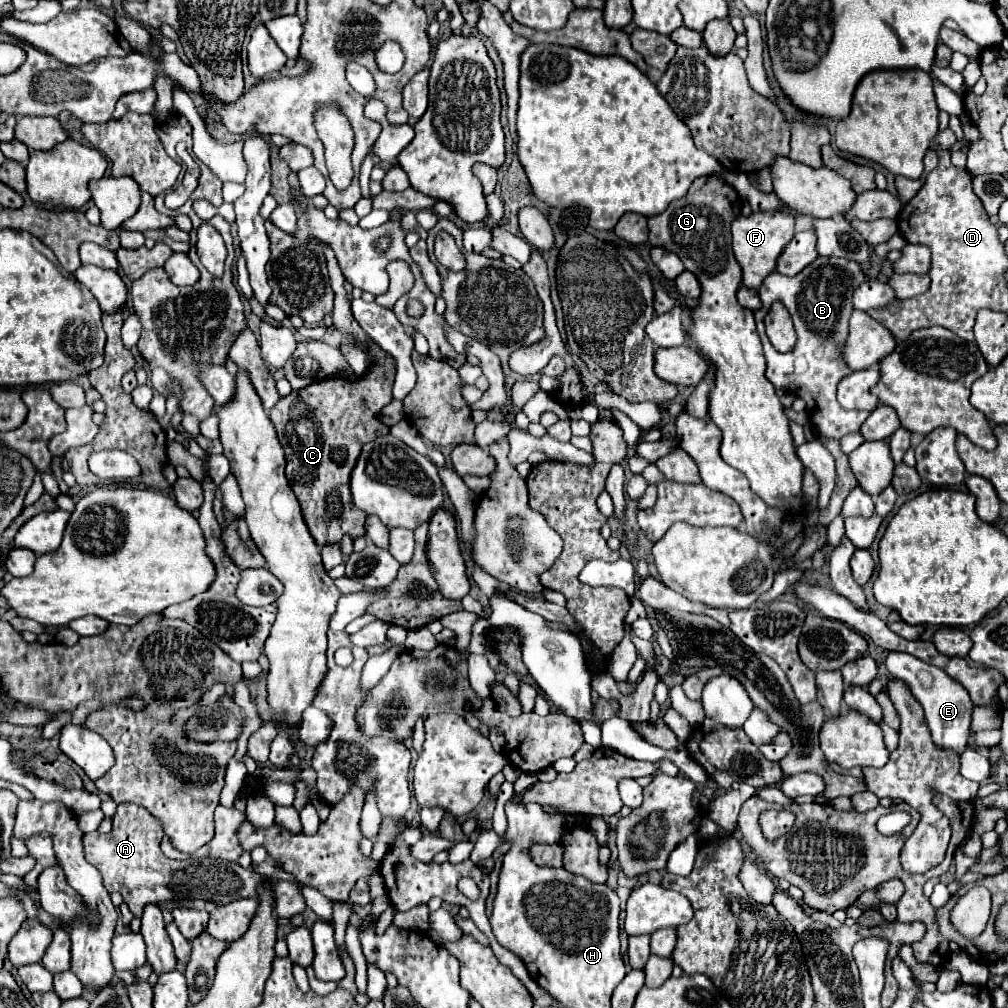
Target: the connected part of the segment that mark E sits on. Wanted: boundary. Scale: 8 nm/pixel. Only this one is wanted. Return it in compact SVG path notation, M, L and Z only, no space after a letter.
M896 651L890 653L886 657L886 669L890 671L892 677L902 679L910 687L910 691L918 699L918 703L924 707L926 723L930 727L934 745L940 749L950 749L950 751L962 753L970 739L972 701L970 701L968 691L958 681L948 677L948 673L944 673L938 667L928 665L908 653L896 653Z

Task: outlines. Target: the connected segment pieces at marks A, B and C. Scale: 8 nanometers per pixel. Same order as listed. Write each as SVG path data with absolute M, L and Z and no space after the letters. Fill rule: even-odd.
M130 803L118 805L118 811L114 815L114 827L108 835L102 835L98 831L84 835L86 861L100 871L104 887L110 893L122 893L134 917L140 917L148 903L158 905L164 901L204 899L216 905L226 905L240 897L258 897L256 885L266 881L264 875L230 861L212 861L196 857L190 857L186 861L168 859L160 851L162 837L164 833L160 829L160 821L156 821L156 817L152 817L144 807Z
M818 257L812 265L808 265L808 269L802 269L796 277L772 273L764 279L764 283L758 289L762 309L754 311L754 317L756 331L764 347L766 377L776 389L786 389L792 395L802 397L806 401L806 413L820 439L838 441L846 433L858 431L870 415L868 411L846 411L836 401L838 381L852 373L852 369L848 369L848 365L840 361L840 345L844 345L848 337L848 321L854 311L852 293L854 289L858 289L858 285L862 285L862 281L868 281L868 277L858 263L838 257ZM774 301L786 305L798 335L796 347L790 353L776 351L764 333L764 317Z
M376 365L368 377L356 377L354 381L348 377L340 381L338 377L342 373L338 373L336 377L292 391L270 411L270 421L286 451L286 477L300 501L306 525L312 527L312 537L318 547L338 543L344 535L352 539L366 535L366 513L352 503L350 475L362 447L390 433L390 427L380 421L380 411L392 401L394 373L388 365Z

